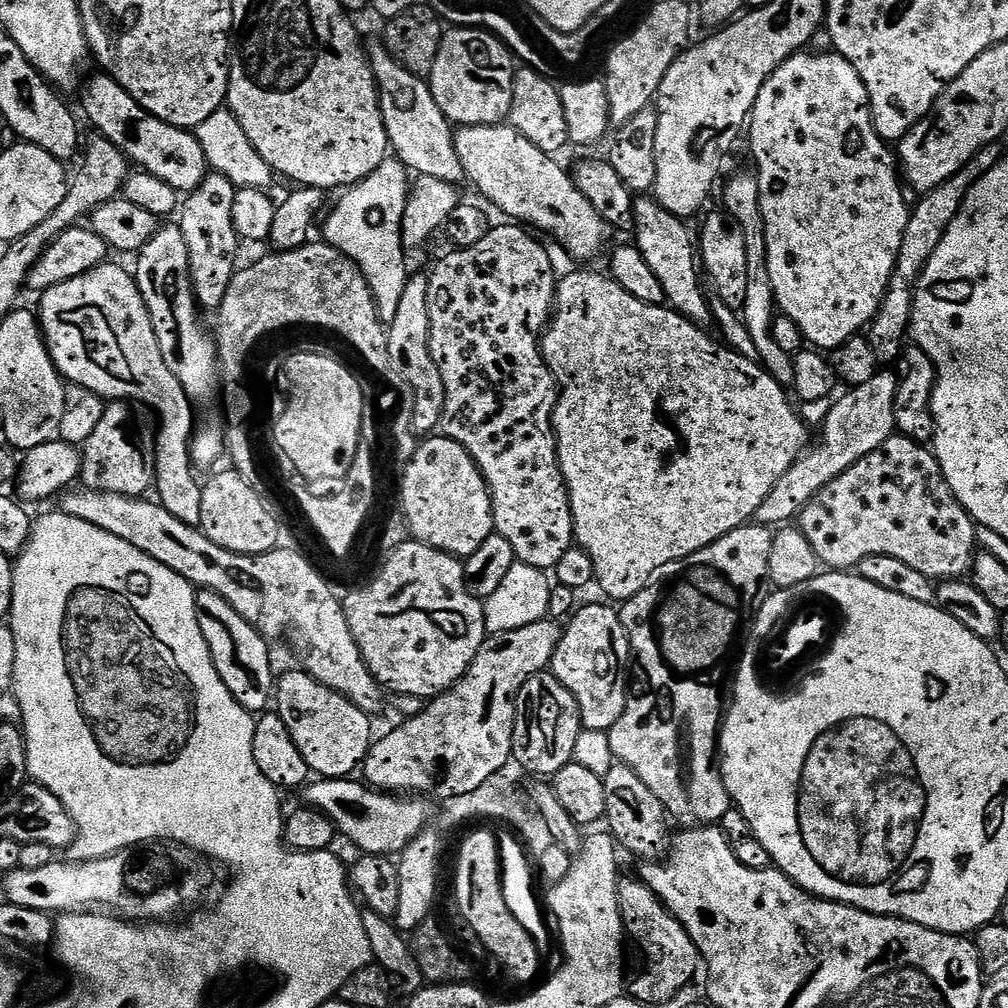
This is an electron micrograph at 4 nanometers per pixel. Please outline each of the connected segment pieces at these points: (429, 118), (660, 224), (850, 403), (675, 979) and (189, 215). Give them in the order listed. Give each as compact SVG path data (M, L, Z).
M376 42L373 48L367 49L367 54L376 79L376 93L380 99L388 143L395 159L402 161L409 173L417 177L441 179L455 186L463 185L466 177L462 162L458 162L454 128L443 116L437 102L434 102L429 81L410 74L410 70L399 64L383 43Z
M644 194L633 203L633 226L631 231L636 234L636 249L646 258L646 266L654 270L658 282L662 282L665 301L681 316L685 316L694 324L708 326L713 323L712 311L708 305L709 297L704 296L705 285L698 271L698 248L694 236L688 233L683 219L670 210L663 208L651 195Z
M877 371L870 382L862 382L862 386L845 391L844 397L834 406L822 425L824 441L815 448L809 447L803 456L800 456L778 478L774 490L766 494L766 502L758 506L754 517L755 523L765 526L784 526L795 521L800 511L808 505L810 498L822 490L834 478L841 476L854 462L866 458L874 450L878 450L896 432L896 419L894 418L894 406L896 405L896 390L898 376L892 372Z
M639 878L621 879L618 886L618 910L624 920L624 934L630 945L630 956L636 959L636 977L630 980L630 996L633 1000L639 1000L641 1005L668 1004L688 984L688 976L696 972L696 960L701 959L696 944L690 938L690 934L670 914L670 910L657 898L654 890L650 890Z
M210 172L203 182L183 199L178 212L178 227L186 241L192 293L201 309L219 309L229 283L236 273L234 256L240 241L233 230L236 189L237 187L224 175Z

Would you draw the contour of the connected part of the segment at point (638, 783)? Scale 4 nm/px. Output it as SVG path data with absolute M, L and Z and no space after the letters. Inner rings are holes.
M613 763L610 773L604 776L603 790L606 797L605 821L617 843L640 856L642 860L663 857L670 846L668 815L657 795L627 764ZM609 824L609 825L608 825Z

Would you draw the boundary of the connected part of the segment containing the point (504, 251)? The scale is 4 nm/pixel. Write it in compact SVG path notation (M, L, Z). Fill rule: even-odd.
M516 222L504 223L508 224L500 224L497 228L496 225L489 227L485 237L469 248L457 247L452 250L449 256L442 257L433 266L432 272L427 273L431 358L442 376L446 390L444 417L440 419L440 428L443 435L458 442L471 454L478 470L484 475L484 481L492 499L492 527L495 535L506 538L506 542L510 542L519 563L529 564L541 570L552 570L562 558L562 554L566 554L566 550L574 547L568 487L564 481L564 475L560 469L560 459L556 453L556 431L552 429L552 415L556 409L558 385L556 379L552 377L548 365L544 362L542 351L542 333L547 329L554 315L558 275L556 276L555 270L552 269L552 260L548 257L547 250L531 236L533 233L527 227Z

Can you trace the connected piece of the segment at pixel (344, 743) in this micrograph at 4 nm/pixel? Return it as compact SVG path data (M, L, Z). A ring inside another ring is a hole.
M303 670L288 672L284 677L277 679L274 684L274 708L279 713L286 729L290 732L295 746L302 754L302 758L307 762L309 769L320 778L348 778L352 772L361 767L364 763L364 756L374 743L372 736L372 724L369 713L358 710L340 692L335 692L319 684L313 676L309 676Z

